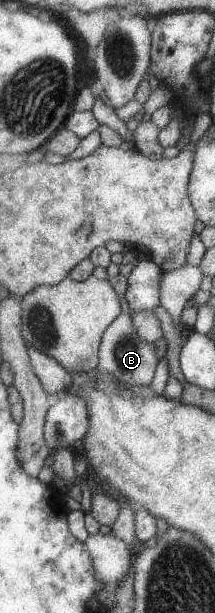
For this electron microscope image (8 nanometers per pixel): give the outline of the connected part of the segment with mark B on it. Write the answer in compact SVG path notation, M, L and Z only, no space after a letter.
M127 308L127 312L123 312L122 316L106 331L101 348L99 348L99 364L97 364L99 372L111 374L128 389L149 387L155 378L155 370L160 361L155 344L149 344L139 338L139 334L133 326L133 320L134 318Z

